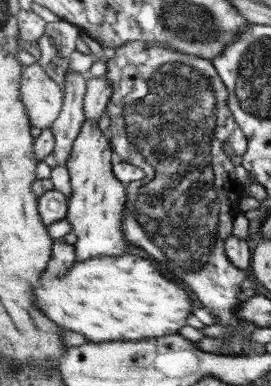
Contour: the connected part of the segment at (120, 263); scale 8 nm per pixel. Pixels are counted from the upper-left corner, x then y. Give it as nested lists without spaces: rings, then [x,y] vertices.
[[[127,254],[127,256],[99,256],[95,260],[77,262],[71,272],[57,278],[53,274],[43,276],[43,288],[35,288],[35,296],[39,296],[39,306],[51,320],[63,324],[63,328],[71,328],[90,343],[109,343],[115,341],[129,342],[178,334],[187,326],[189,312],[193,312],[193,300],[189,300],[187,290],[171,282],[163,276],[149,260]]]

